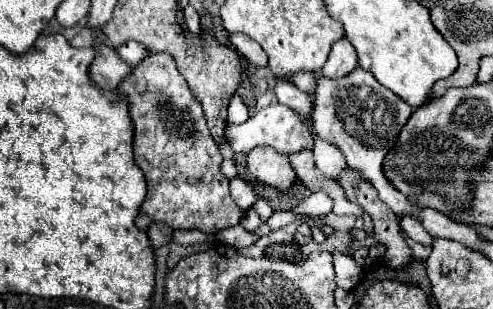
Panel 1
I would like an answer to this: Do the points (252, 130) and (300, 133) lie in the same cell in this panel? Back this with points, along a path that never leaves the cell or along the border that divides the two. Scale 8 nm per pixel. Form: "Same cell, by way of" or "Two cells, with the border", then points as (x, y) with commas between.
Same cell, by way of (263, 123), (289, 123), (297, 123)

